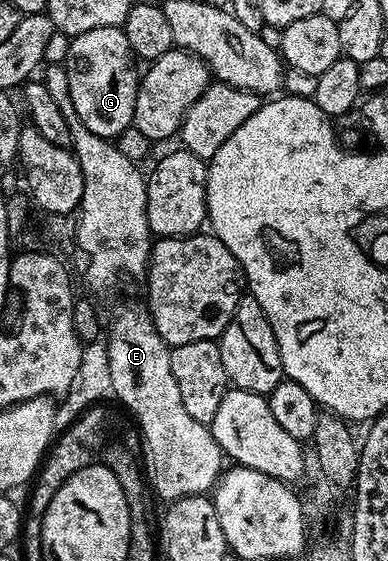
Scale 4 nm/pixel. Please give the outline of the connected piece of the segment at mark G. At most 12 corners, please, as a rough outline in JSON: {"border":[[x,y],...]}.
{"border":[[122,26],[72,37],[65,65],[89,132],[134,123],[140,80]]}

